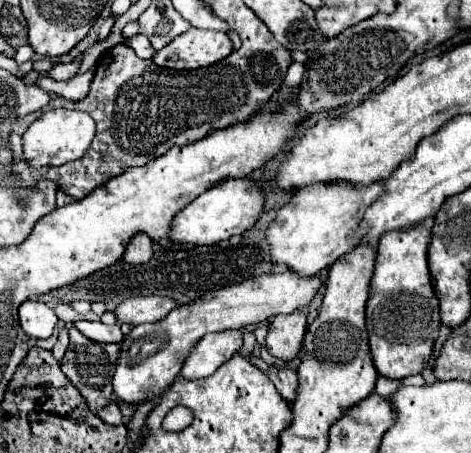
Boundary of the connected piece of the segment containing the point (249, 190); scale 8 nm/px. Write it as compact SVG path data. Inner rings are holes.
M228 179L214 185L212 189L196 197L190 205L180 209L172 219L168 239L174 245L216 245L224 239L230 239L232 235L242 235L258 221L262 211L264 211L264 197L252 181Z

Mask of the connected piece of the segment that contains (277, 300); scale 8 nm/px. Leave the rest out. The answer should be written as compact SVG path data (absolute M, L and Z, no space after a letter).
M294 271L268 273L254 279L246 279L230 287L210 291L206 297L194 303L170 311L158 323L144 323L132 327L130 335L126 335L124 341L120 343L120 359L112 379L116 399L128 405L138 405L142 401L160 397L166 391L166 387L174 383L190 347L202 335L212 331L242 329L246 325L268 321L278 313L292 313L294 309L308 305L316 295L318 287L320 287L318 277L298 277Z

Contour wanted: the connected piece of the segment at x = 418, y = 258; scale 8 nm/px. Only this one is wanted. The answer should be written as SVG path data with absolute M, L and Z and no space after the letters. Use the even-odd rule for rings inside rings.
M432 219L410 227L410 231L390 231L382 235L374 275L370 281L370 297L366 303L366 325L370 335L370 353L374 367L382 377L402 381L408 375L422 373L428 365L434 341L440 329L438 299L428 273L428 245Z

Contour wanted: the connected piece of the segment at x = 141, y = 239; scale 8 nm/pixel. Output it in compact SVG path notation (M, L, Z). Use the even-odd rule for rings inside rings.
M136 233L124 251L124 261L146 263L150 257L152 257L152 239L146 233Z

